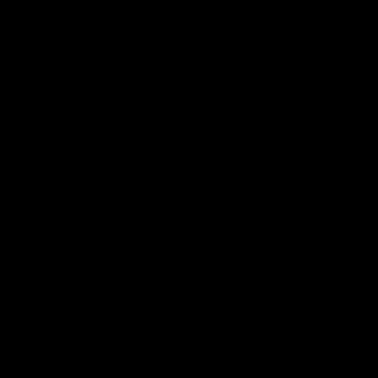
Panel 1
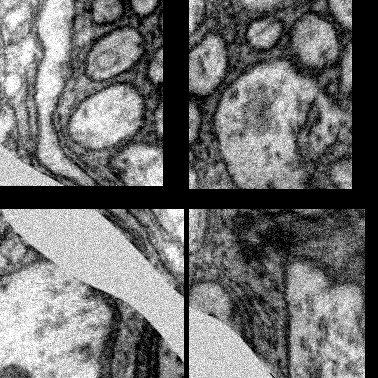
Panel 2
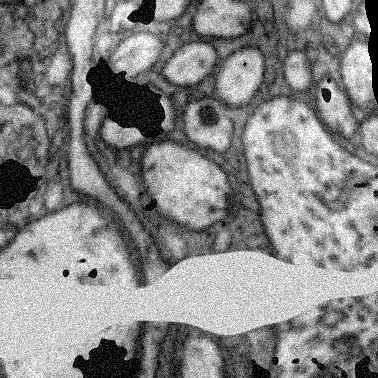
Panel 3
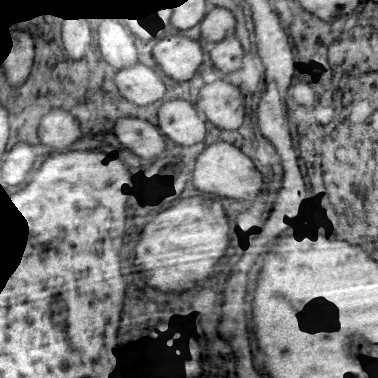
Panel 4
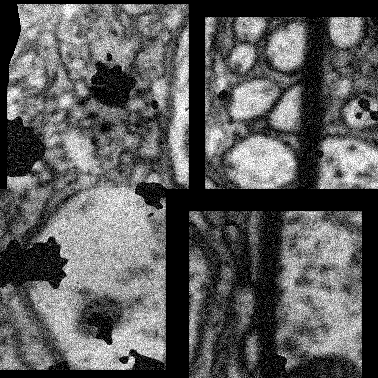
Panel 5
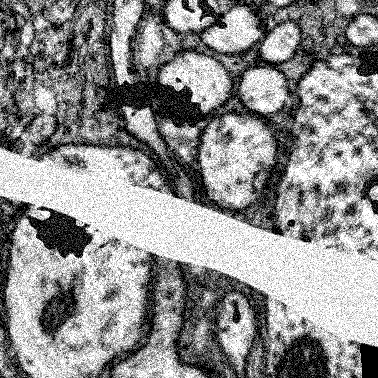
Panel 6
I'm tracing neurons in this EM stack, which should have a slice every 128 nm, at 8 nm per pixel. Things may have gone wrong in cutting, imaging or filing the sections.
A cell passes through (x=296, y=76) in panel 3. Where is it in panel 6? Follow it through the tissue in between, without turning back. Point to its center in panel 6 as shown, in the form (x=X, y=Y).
(x=364, y=32)

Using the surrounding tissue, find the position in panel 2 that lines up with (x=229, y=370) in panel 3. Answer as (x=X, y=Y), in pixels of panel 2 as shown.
(x=242, y=299)

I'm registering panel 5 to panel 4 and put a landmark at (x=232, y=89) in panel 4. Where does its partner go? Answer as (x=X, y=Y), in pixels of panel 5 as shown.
(x=233, y=86)

